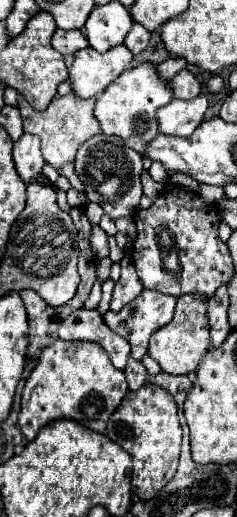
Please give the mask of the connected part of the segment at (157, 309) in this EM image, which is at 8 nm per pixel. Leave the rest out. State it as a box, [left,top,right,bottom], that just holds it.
[105,290,177,360]

